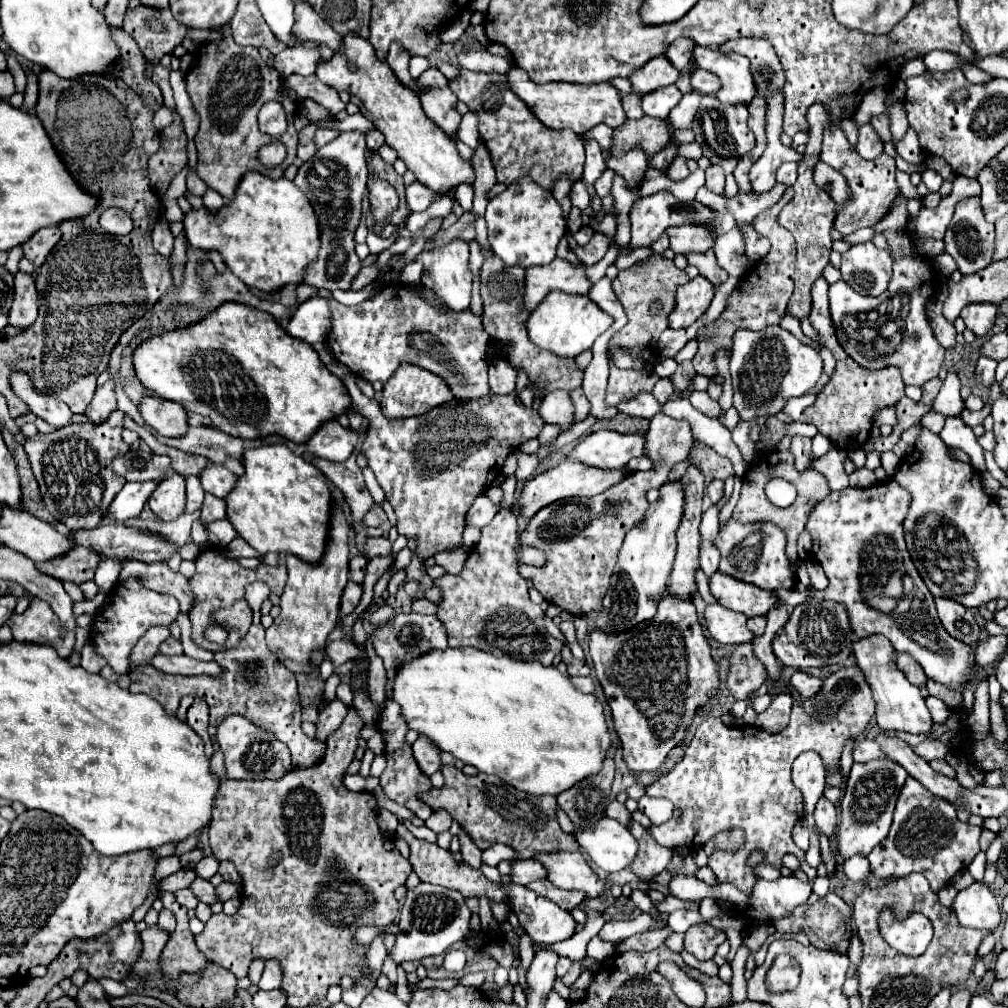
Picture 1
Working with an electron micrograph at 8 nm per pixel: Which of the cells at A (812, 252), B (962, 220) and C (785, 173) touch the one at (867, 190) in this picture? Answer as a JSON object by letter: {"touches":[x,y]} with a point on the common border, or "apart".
{"A":{"touches":[821,141]},"B":"apart","C":"apart"}

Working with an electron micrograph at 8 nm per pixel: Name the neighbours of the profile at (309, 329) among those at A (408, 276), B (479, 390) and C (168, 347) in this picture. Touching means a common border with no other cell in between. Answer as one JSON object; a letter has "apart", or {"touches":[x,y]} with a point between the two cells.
{"A":"apart","B":{"touches":[330,314]},"C":{"touches":[298,337]}}

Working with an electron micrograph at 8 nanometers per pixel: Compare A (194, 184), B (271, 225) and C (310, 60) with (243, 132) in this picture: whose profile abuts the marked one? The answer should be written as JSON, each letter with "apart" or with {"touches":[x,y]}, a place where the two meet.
{"A":{"touches":[200,177]},"B":{"touches":[256,171]},"C":{"touches":[278,74]}}

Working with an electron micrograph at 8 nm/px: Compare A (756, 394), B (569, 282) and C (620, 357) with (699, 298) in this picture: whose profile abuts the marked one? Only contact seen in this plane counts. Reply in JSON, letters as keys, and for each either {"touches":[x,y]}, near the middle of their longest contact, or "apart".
{"A":"apart","B":"apart","C":{"touches":[675,302]}}

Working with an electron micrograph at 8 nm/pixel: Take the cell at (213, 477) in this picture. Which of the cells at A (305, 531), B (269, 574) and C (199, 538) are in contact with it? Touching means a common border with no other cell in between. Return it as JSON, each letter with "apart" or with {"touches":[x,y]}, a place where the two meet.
{"A":{"touches":[232,488]},"B":"apart","C":"apart"}

